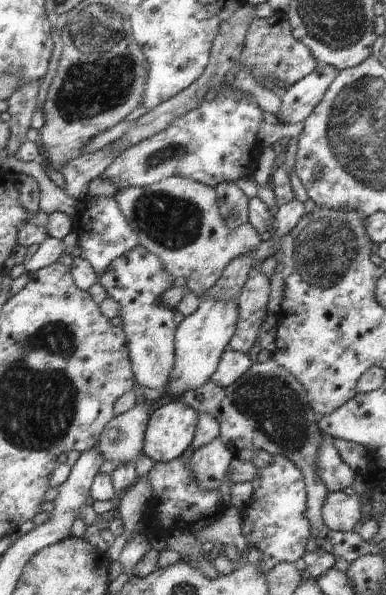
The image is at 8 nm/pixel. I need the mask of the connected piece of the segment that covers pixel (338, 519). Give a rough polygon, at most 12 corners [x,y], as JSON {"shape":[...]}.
{"shape":[[355,493],[328,495],[322,516],[333,531],[351,532],[361,517]]}

